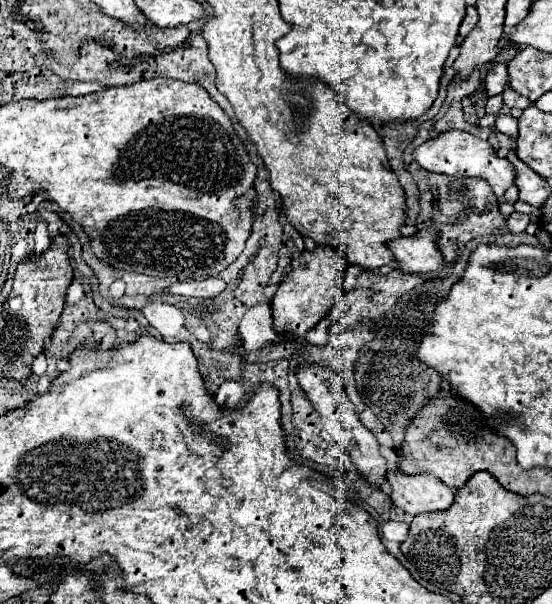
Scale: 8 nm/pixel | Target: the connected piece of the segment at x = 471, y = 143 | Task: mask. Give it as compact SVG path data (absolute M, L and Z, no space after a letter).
M465 131L439 133L435 139L429 139L423 145L419 145L413 151L413 157L425 171L431 171L431 173L443 173L443 175L451 175L451 177L481 177L481 179L485 179L493 187L499 202L503 200L503 193L507 191L507 187L513 185L513 179L515 179L513 165L507 159L497 157L495 149L487 141L483 141L471 133L465 133Z

